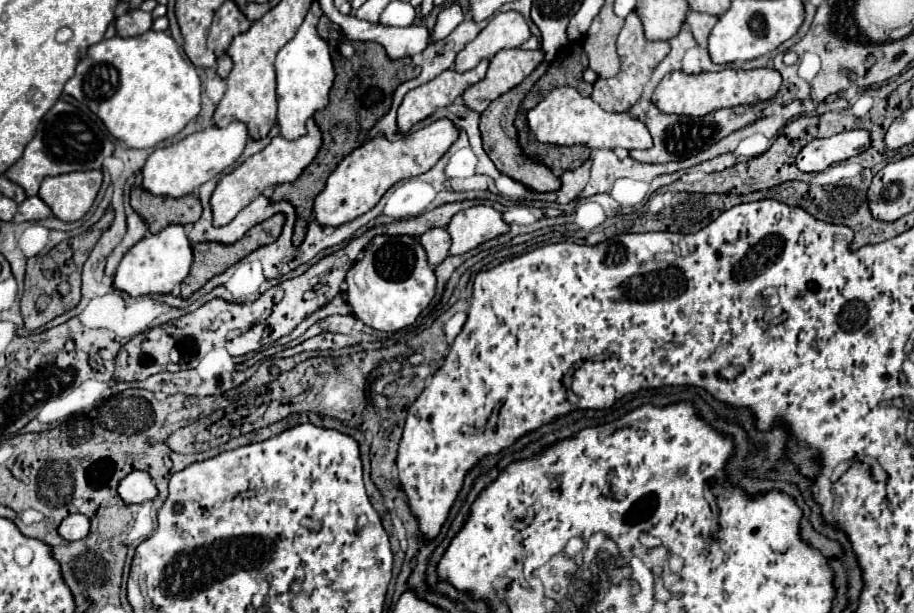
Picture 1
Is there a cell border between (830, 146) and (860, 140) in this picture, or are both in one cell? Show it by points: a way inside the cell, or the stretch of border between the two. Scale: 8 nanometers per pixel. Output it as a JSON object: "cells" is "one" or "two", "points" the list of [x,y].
{"cells":"one","points":[[845,144]]}

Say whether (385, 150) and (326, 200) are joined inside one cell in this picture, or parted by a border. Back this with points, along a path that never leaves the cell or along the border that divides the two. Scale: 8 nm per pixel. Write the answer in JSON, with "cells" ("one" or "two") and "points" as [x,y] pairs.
{"cells":"one","points":[[375,180]]}

